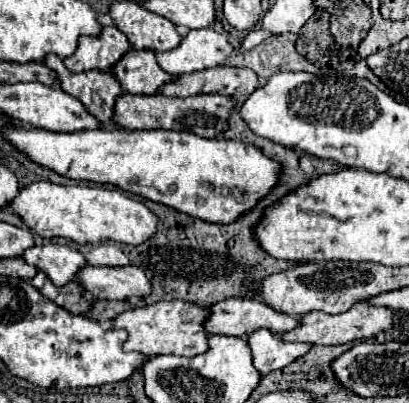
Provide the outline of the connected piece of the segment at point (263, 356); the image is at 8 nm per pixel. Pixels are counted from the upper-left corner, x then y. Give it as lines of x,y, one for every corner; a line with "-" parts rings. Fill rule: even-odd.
258,329
254,335
248,335
248,343
254,355
254,367
258,367
262,375
290,365
312,349
308,343
288,343
268,329

